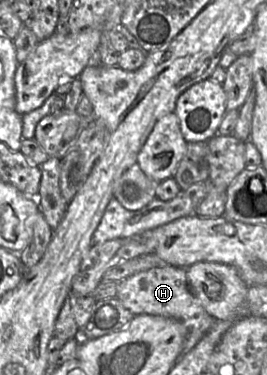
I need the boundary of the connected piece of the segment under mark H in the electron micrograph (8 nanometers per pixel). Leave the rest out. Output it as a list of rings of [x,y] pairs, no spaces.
[[[166,265],[165,267],[152,268],[129,276],[118,282],[116,298],[135,316],[149,314],[173,318],[181,321],[189,331],[193,328],[198,328],[202,332],[207,332],[214,322],[217,321],[206,312],[189,289],[186,268],[182,267]]]

